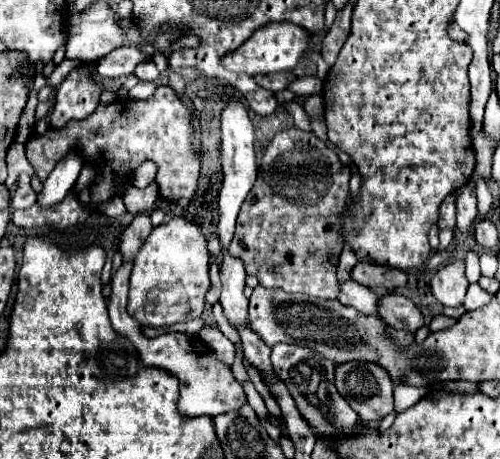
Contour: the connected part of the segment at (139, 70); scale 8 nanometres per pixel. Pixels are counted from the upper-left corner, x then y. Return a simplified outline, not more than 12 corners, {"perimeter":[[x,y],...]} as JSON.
{"perimeter":[[154,63],[138,65],[136,77],[140,81],[156,81],[158,69]]}

